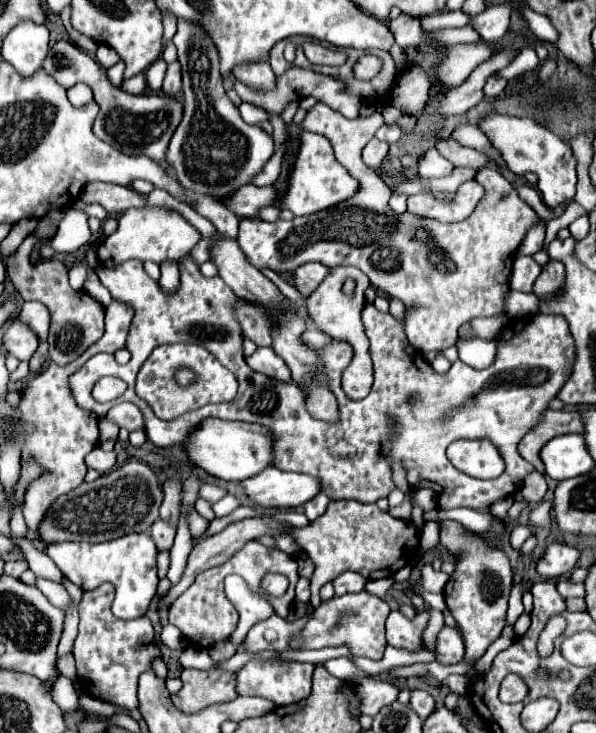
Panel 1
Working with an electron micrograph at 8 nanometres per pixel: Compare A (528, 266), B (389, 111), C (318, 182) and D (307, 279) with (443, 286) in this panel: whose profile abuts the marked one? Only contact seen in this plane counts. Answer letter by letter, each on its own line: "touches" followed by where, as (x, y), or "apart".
A: touches (511, 272)
B: touches (381, 116)
C: touches (342, 165)
D: touches (304, 264)

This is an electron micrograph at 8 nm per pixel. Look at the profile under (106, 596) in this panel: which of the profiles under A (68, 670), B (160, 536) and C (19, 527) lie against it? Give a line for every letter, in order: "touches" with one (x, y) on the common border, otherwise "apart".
A: touches (75, 666)
B: apart
C: apart

